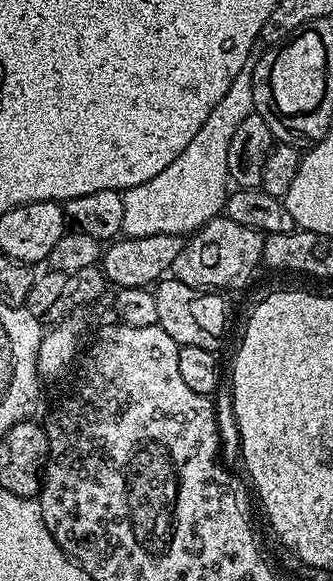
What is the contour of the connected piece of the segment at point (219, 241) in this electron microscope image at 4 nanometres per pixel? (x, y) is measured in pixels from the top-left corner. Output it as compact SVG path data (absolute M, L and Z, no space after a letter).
M220 215L207 222L202 229L198 230L184 244L183 250L177 259L173 259L171 273L174 280L185 283L194 289L206 289L208 291L228 291L243 285L255 273L255 268L260 268L263 260L263 239L264 234L258 233L255 229L241 227L241 223L233 223L226 215Z

